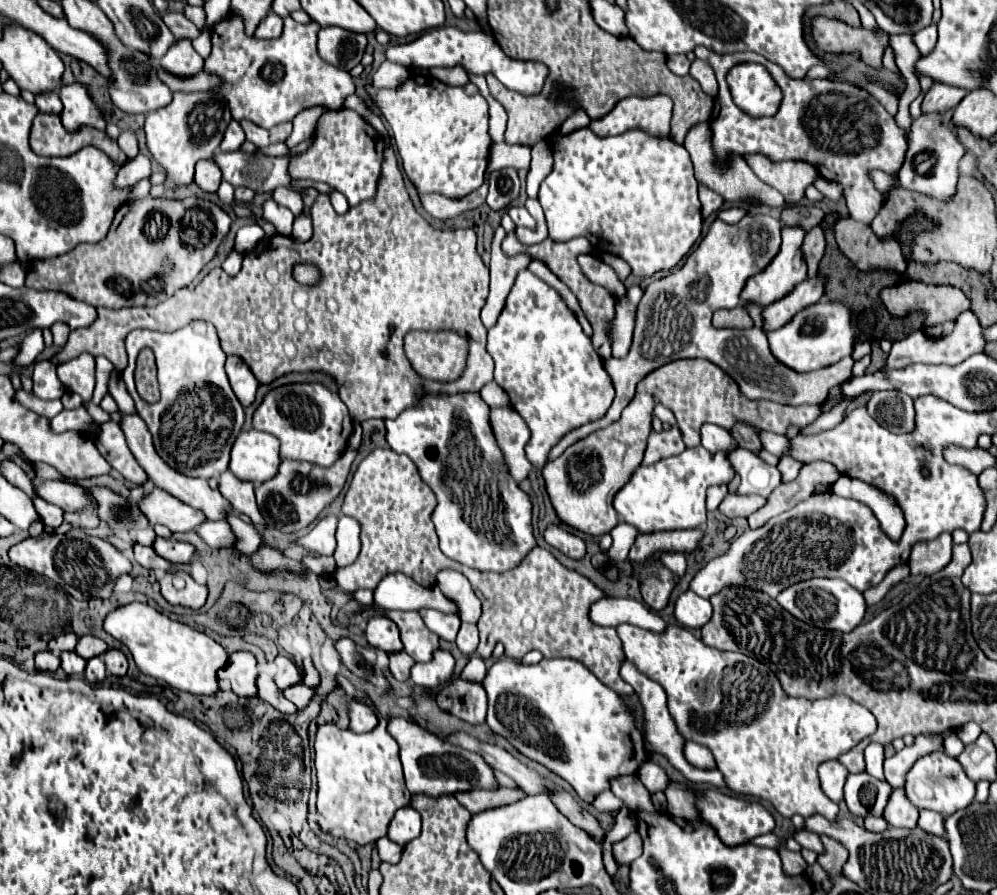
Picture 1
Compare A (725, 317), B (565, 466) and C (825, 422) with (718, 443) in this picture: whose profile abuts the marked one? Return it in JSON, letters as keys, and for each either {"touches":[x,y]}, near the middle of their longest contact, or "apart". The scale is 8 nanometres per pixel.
{"A":"apart","B":{"touches":[711,423]},"C":"apart"}

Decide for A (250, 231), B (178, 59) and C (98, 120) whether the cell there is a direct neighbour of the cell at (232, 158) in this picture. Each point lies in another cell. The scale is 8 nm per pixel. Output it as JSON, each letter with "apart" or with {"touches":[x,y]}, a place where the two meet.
{"A":"apart","B":"apart","C":"apart"}

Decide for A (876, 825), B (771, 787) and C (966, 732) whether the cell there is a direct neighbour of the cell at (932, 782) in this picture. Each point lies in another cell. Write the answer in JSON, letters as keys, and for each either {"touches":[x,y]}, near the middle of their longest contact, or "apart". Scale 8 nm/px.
{"A":"apart","B":"apart","C":"apart"}

